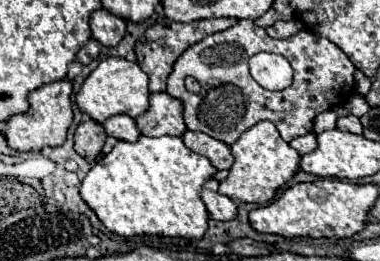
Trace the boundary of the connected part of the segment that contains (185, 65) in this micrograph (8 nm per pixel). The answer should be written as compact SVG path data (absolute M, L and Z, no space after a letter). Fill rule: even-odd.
M238 21L238 25L214 33L206 39L202 39L200 43L192 45L190 49L186 49L178 61L174 63L174 71L168 77L168 93L172 97L180 97L184 101L184 121L186 127L190 131L200 131L206 133L214 139L224 141L226 145L232 145L246 129L250 129L252 125L256 125L258 121L272 121L278 131L282 133L284 141L292 141L294 137L306 135L312 131L312 123L314 117L322 111L330 111L336 109L338 105L342 107L354 93L354 65L352 61L346 57L346 53L342 53L342 49L338 49L330 39L326 37L318 37L316 33L302 29L296 35L288 37L288 39L272 39L266 35L266 31L262 27L256 27L254 21ZM260 51L270 51L270 53L280 53L282 57L288 59L288 63L294 69L294 83L286 89L286 91L268 91L264 87L260 87L248 73L248 59L254 53ZM186 77L194 77L200 83L200 93L190 93L184 85Z

